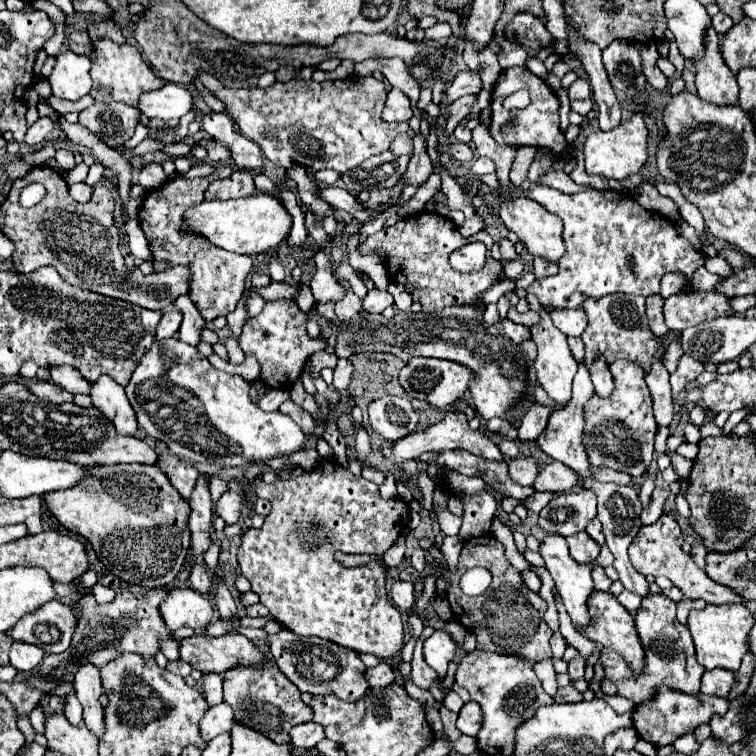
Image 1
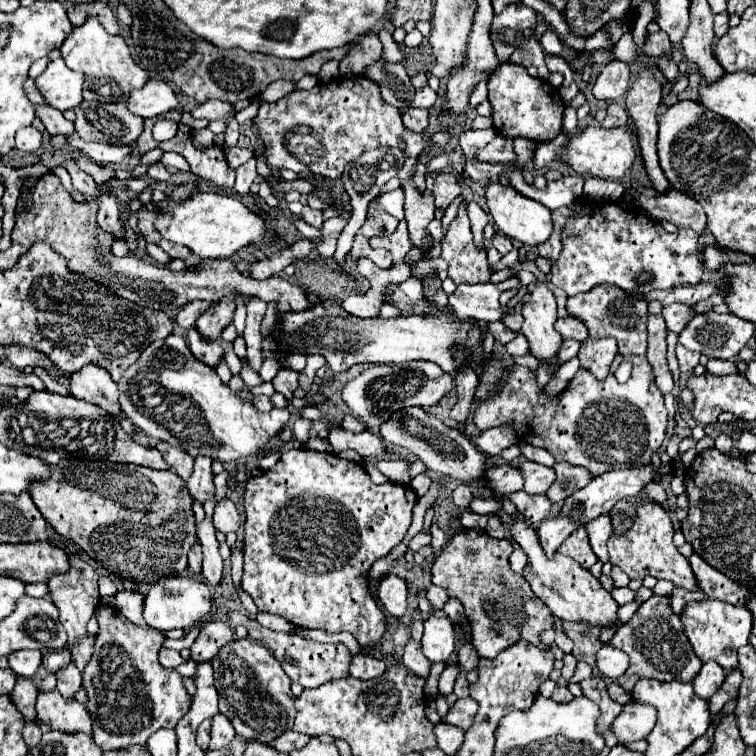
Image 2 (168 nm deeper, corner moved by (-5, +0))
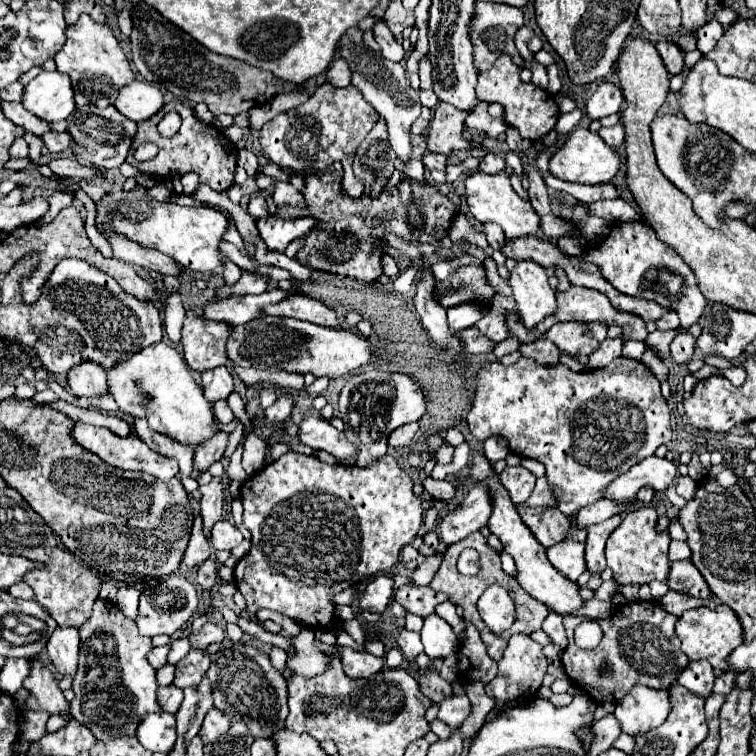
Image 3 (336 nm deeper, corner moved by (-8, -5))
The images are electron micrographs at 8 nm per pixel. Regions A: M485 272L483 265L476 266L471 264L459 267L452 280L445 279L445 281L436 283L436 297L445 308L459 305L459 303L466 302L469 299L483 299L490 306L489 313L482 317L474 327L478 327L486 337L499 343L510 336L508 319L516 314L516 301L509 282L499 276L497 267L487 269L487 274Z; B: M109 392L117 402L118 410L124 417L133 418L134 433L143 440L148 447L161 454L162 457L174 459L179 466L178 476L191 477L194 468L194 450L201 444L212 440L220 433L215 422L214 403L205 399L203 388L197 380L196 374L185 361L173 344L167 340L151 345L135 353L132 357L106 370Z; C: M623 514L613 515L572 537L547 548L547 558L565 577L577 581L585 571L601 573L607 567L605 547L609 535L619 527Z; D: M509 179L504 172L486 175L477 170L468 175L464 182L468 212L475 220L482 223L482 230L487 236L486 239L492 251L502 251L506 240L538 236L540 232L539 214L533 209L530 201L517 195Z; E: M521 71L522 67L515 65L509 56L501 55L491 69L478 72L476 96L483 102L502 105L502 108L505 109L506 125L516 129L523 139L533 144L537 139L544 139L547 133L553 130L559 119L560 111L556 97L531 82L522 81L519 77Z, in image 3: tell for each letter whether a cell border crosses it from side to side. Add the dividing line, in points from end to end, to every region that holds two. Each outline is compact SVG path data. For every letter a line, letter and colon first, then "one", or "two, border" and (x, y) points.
A: two, border (486, 274), (487, 283), (494, 291), (491, 305)
B: two, border (133, 419), (144, 419), (154, 432), (169, 436), (193, 450)
C: two, border (586, 530), (584, 559), (588, 569)
D: two, border (482, 224), (485, 222), (495, 223), (502, 230), (506, 239)
E: one

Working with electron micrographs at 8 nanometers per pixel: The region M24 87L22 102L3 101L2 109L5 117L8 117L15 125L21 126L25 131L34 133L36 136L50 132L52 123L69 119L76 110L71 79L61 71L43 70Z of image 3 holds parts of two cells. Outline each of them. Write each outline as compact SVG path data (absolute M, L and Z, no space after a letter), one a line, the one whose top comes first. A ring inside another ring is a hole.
M43 70L35 79L32 79L29 84L24 85L24 95L22 105L29 111L35 113L40 119L45 119L51 123L63 121L70 118L70 115L75 112L76 104L74 99L73 86L70 77L65 73L52 70Z
M3 101L2 109L5 117L15 125L21 126L25 131L34 133L36 136L42 136L51 131L52 123L37 117L35 113L25 108L22 102Z

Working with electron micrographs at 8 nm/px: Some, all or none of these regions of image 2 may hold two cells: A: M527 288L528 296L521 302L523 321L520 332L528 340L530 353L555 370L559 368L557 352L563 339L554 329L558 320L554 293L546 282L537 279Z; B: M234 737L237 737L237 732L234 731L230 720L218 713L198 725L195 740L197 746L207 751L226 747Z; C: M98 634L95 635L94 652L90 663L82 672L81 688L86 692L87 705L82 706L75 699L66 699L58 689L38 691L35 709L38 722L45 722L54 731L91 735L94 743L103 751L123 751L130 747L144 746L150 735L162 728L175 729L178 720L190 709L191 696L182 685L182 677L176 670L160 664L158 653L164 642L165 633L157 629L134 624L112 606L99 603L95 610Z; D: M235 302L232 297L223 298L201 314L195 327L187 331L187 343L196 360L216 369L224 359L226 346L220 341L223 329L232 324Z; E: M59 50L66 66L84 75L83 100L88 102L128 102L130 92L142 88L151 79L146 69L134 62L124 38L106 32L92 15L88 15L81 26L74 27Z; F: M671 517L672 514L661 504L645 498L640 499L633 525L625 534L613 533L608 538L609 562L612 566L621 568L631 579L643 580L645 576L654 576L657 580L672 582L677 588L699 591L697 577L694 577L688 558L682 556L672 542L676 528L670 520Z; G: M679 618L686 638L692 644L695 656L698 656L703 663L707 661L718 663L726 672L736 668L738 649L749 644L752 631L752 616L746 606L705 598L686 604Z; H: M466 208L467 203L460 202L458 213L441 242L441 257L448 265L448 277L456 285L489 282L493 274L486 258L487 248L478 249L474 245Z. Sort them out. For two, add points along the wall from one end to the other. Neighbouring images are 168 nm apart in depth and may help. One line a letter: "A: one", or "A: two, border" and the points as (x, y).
A: one
B: two, border (211, 719), (209, 734), (209, 748)
C: two, border (86, 707), (85, 710), (89, 714), (92, 724), (92, 735)
D: two, border (195, 327), (203, 339), (219, 340)
E: one
F: one
G: one
H: one

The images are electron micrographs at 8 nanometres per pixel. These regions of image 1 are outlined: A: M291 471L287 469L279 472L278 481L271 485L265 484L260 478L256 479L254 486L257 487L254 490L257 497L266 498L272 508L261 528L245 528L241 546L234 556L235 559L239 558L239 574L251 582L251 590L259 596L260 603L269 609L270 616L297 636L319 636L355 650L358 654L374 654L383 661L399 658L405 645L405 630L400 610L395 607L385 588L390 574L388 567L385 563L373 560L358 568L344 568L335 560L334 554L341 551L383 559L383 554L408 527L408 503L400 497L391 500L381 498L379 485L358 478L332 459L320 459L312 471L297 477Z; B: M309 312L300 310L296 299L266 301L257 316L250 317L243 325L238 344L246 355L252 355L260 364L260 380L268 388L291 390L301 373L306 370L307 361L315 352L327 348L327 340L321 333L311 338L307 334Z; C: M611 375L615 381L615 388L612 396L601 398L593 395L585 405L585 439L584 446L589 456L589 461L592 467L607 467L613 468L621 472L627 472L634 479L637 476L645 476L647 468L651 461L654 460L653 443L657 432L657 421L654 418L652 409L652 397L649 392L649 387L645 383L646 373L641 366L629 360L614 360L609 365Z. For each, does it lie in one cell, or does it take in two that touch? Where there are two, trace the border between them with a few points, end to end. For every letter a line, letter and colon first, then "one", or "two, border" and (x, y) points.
A: one
B: one
C: one

